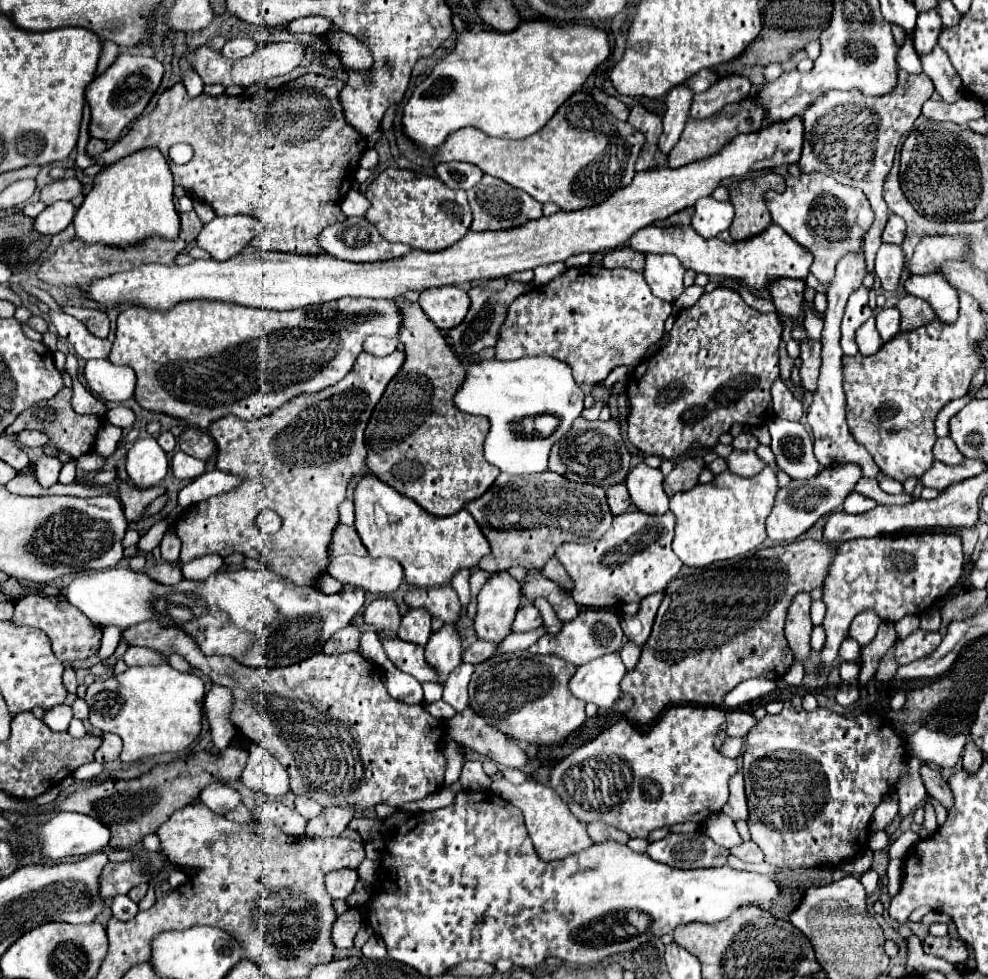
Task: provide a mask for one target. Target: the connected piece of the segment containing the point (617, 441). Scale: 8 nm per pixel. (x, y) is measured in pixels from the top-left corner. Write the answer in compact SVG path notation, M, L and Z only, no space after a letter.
M579 416L573 426L571 432L567 432L561 440L557 440L551 446L549 452L549 472L561 474L571 482L587 482L591 478L597 480L605 480L605 488L613 486L613 484L621 484L627 478L629 472L629 460L631 454L623 444L623 436L621 436L621 424L619 420L611 418L611 420L585 420L583 416Z

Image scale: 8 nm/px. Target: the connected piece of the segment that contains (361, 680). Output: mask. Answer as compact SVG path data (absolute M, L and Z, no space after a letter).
M149 620L129 626L123 630L121 638L129 646L145 646L165 658L175 652L209 676L213 684L229 688L233 692L229 720L249 740L263 744L283 764L293 794L303 794L321 806L355 806L357 812L363 812L379 802L401 806L405 802L423 800L443 784L445 756L441 752L441 740L445 722L427 714L421 704L393 700L383 686L379 666L363 658L357 650L339 656L325 656L319 652L287 668L251 668L239 664L231 656L205 656L197 642L187 632L179 630L179 626L161 626Z

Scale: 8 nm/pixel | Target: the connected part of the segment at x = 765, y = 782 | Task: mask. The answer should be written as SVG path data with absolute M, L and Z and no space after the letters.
M783 708L781 714L777 716L765 716L763 720L757 722L745 736L747 748L743 754L743 774L745 774L745 794L747 794L747 806L749 806L749 834L751 840L763 850L765 862L775 866L775 868L815 868L815 866L839 866L847 860L853 860L857 854L867 850L867 840L869 840L869 822L875 812L875 808L881 804L881 800L891 794L901 780L901 776L907 772L907 750L905 750L905 740L889 726L885 724L879 716L873 714L859 714L855 718L843 718L827 708L815 708L811 712L801 710L789 710Z

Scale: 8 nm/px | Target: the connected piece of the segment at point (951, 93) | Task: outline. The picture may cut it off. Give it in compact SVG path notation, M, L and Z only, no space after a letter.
M935 46L931 54L919 54L919 60L923 64L923 72L933 80L935 90L945 102L957 102L963 96L961 78L957 76L941 46Z

